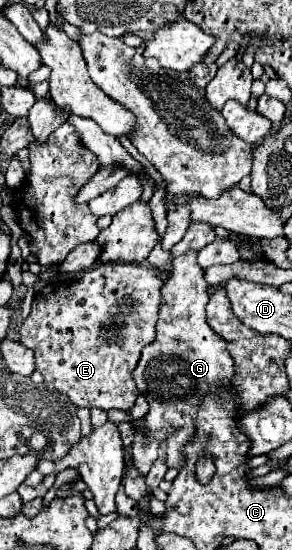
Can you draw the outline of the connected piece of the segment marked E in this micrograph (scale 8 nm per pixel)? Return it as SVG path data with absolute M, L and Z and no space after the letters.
M97 264L67 282L43 286L33 300L31 316L23 322L19 342L35 352L37 370L49 384L65 392L77 406L123 410L131 414L139 396L133 370L143 346L155 340L155 324L161 306L163 278L153 266L145 264Z

